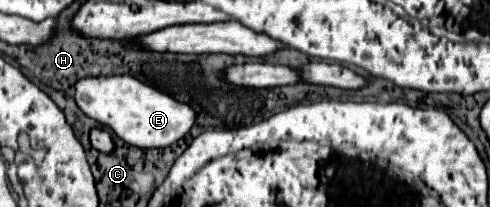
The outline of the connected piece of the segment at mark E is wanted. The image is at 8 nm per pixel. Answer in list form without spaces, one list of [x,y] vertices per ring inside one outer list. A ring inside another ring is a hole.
[[[99,76],[83,78],[75,84],[77,106],[93,120],[109,126],[121,140],[135,148],[167,148],[181,140],[193,126],[197,112],[185,104],[139,82],[133,76]]]

